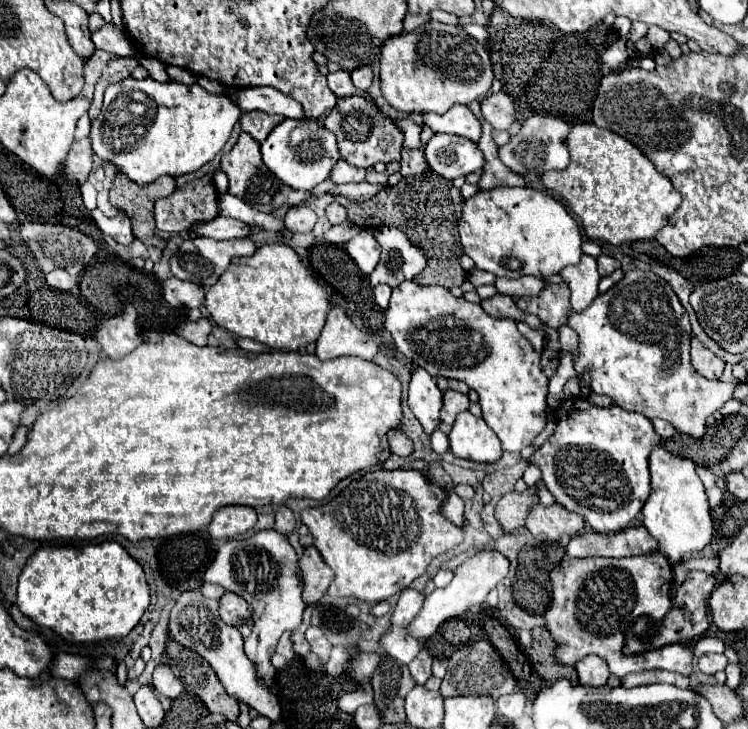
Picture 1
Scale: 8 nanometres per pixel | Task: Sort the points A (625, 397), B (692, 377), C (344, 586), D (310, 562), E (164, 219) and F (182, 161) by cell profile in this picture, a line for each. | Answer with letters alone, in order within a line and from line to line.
A B
C
D
E
F

